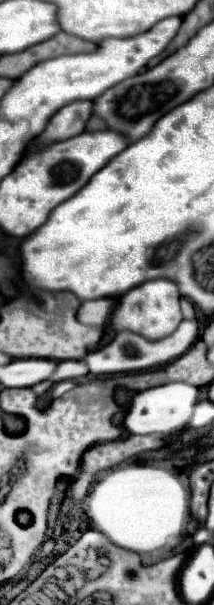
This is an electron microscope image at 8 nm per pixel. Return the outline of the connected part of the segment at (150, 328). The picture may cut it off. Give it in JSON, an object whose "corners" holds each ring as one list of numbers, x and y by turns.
{"corners":[[160,278,160,280,144,282,136,288,132,288,128,294,124,294,118,300,118,304,110,316,110,326,114,328,114,332,130,330,134,334,140,334,146,340,152,340,152,342,162,340,168,334,172,334,178,328,178,324,182,322,180,298,176,284,172,280]]}

